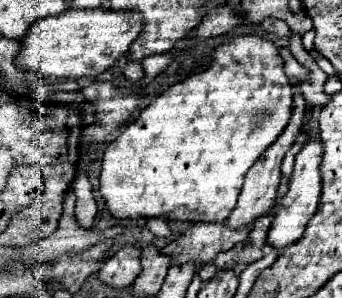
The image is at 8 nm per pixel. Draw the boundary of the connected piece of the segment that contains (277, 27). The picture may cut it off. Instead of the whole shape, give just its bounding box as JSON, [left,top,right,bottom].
[261,18,291,38]

